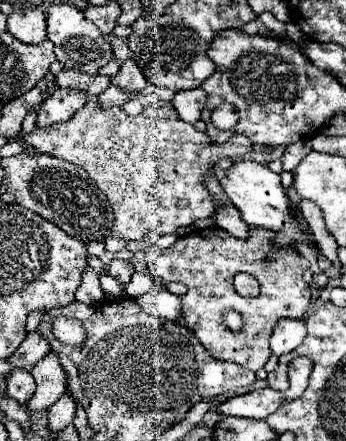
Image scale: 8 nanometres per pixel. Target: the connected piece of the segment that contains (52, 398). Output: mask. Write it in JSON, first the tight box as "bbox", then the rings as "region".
{"bbox":[22,353,66,413],"region":[[[48,353],[42,361],[32,367],[30,373],[36,379],[36,391],[22,407],[30,413],[42,413],[66,393],[64,371],[60,369],[58,357],[54,353]]]}

